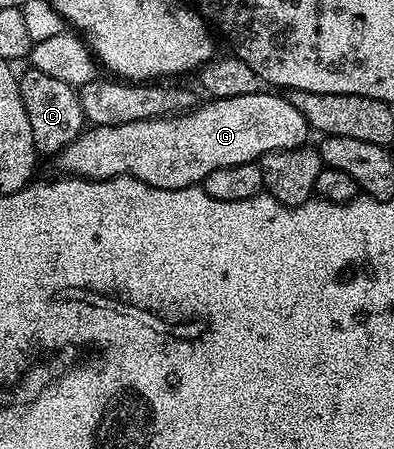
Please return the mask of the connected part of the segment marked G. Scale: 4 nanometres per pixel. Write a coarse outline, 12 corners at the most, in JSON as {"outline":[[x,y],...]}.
{"outline":[[280,92],[92,126],[74,178],[177,190],[309,141]]}

